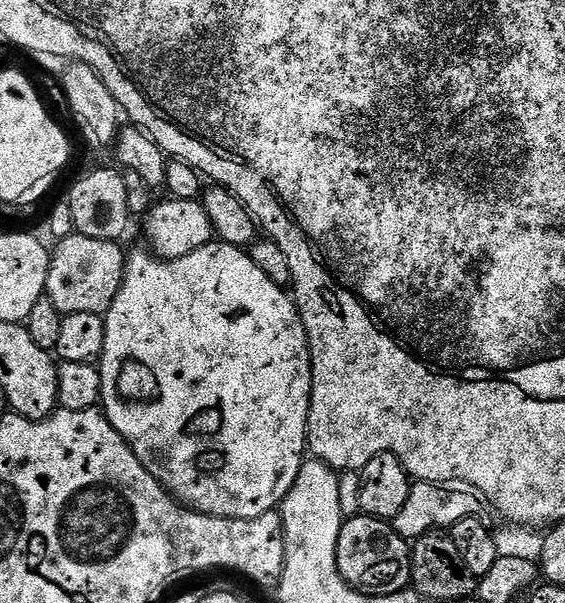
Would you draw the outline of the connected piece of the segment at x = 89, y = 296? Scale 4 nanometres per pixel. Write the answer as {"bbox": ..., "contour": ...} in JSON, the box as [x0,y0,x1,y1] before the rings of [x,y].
{"bbox":[45,234,126,316],"contour":[[[76,234],[66,240],[56,241],[49,258],[49,273],[45,283],[47,299],[55,310],[65,316],[71,314],[104,314],[111,306],[115,294],[121,289],[121,281],[125,278],[126,253],[121,253],[120,243],[112,240],[96,240]]]}

